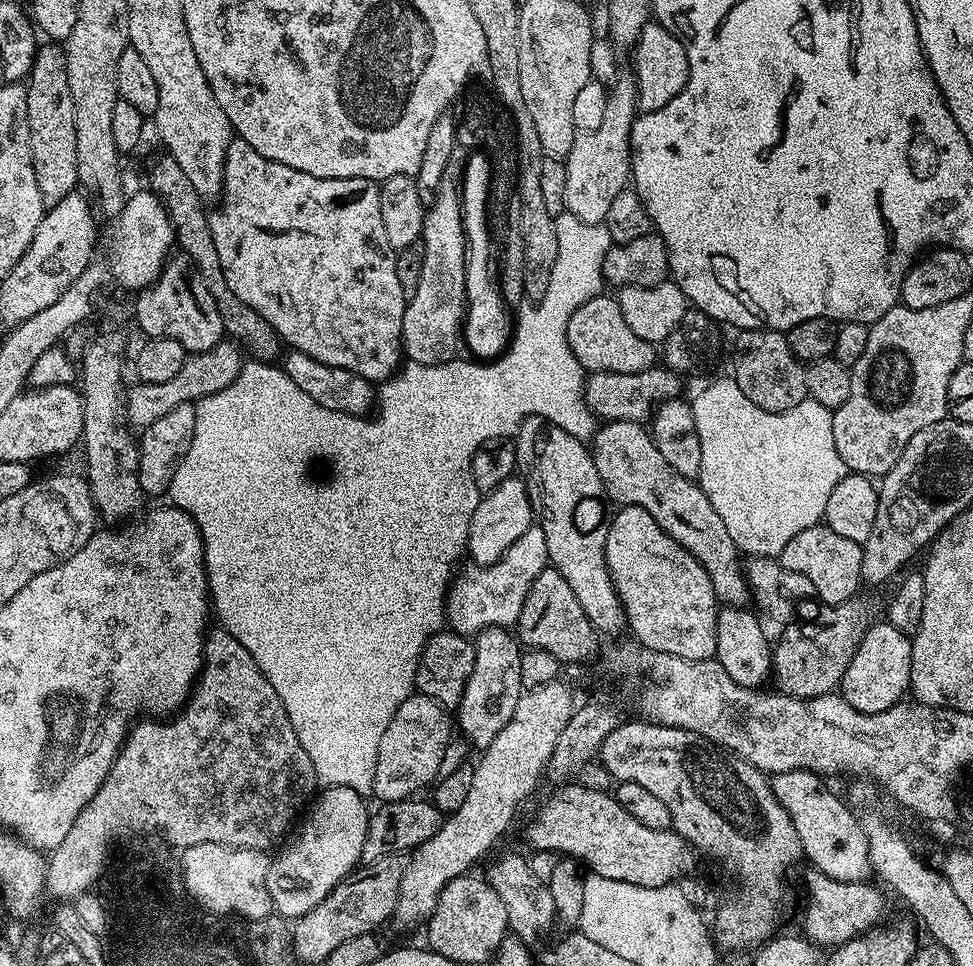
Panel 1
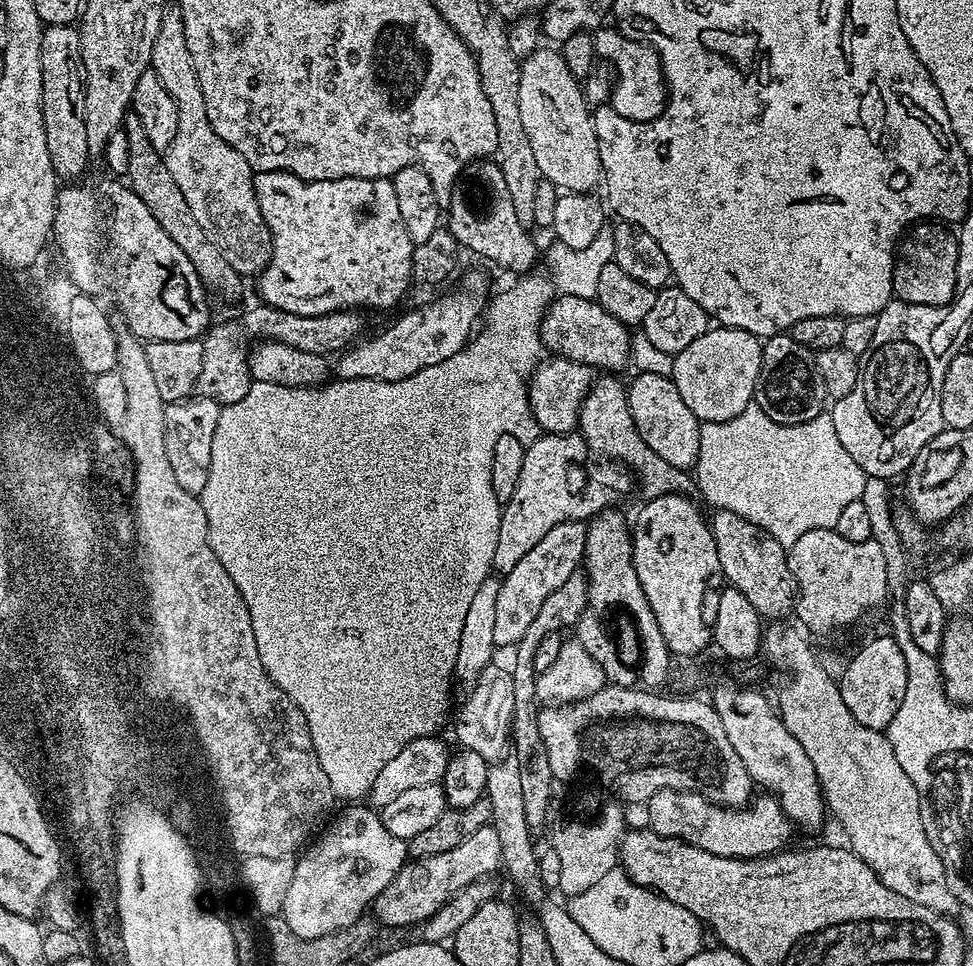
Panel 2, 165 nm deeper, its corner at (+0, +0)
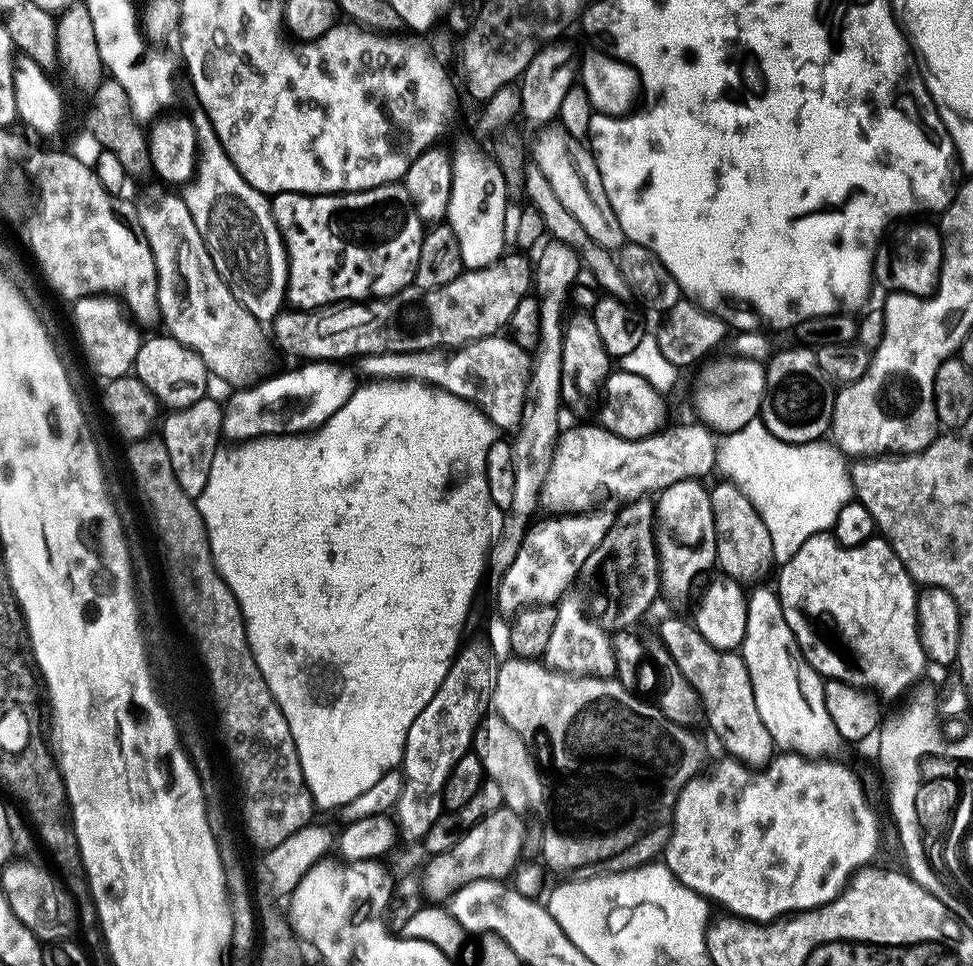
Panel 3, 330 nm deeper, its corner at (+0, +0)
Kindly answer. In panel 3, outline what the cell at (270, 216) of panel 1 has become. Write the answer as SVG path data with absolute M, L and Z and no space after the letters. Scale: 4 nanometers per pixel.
M403 183L383 184L357 192L278 192L270 203L272 217L288 252L286 300L293 309L323 308L337 302L395 296L415 281L418 250L422 250L426 225L418 218Z

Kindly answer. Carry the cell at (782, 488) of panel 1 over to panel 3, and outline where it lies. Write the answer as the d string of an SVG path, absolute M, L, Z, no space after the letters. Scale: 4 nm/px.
M759 418L747 422L740 430L719 437L714 468L717 473L720 471L724 475L721 477L727 483L738 486L738 490L742 490L742 494L754 502L754 510L758 510L762 522L766 522L772 553L778 562L794 558L806 538L827 533L836 521L838 510L842 510L842 506L854 496L849 461L835 444L823 439L810 440L805 444L784 442L782 438L774 438L774 434L766 430L763 420Z

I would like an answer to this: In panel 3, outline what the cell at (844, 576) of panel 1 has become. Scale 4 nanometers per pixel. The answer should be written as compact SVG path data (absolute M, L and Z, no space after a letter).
M831 534L811 536L802 542L798 554L783 561L779 568L782 614L786 614L786 622L794 630L794 638L812 669L829 680L844 680L857 688L871 690L877 697L898 699L912 678L923 670L926 657L916 625L918 585L888 541L873 538L847 548Z

